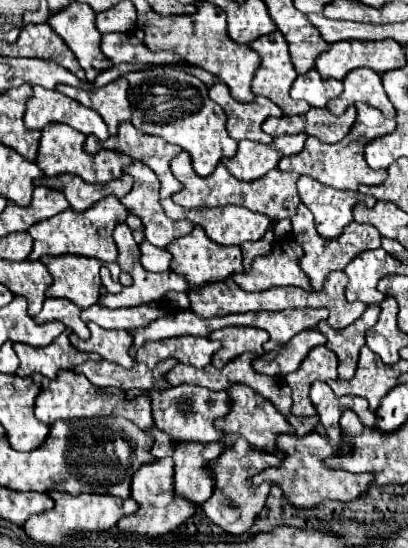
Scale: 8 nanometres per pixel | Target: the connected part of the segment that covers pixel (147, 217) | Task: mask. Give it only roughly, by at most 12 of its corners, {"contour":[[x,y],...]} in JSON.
{"contour":[[141,161],[135,179],[121,199],[141,219],[145,239],[165,247],[195,227],[171,221],[159,203],[159,179]]}

